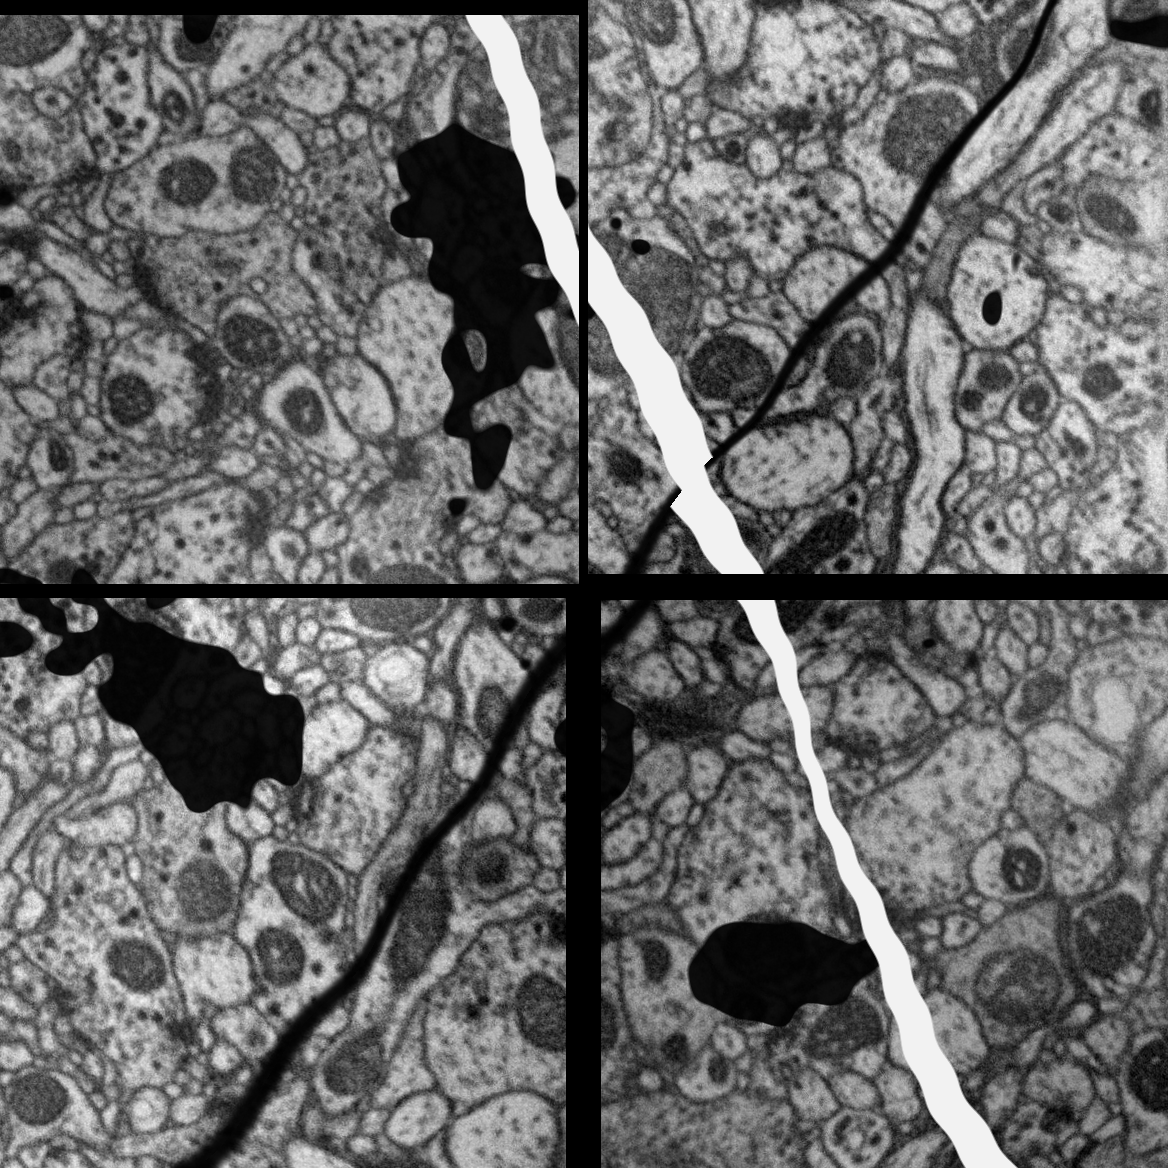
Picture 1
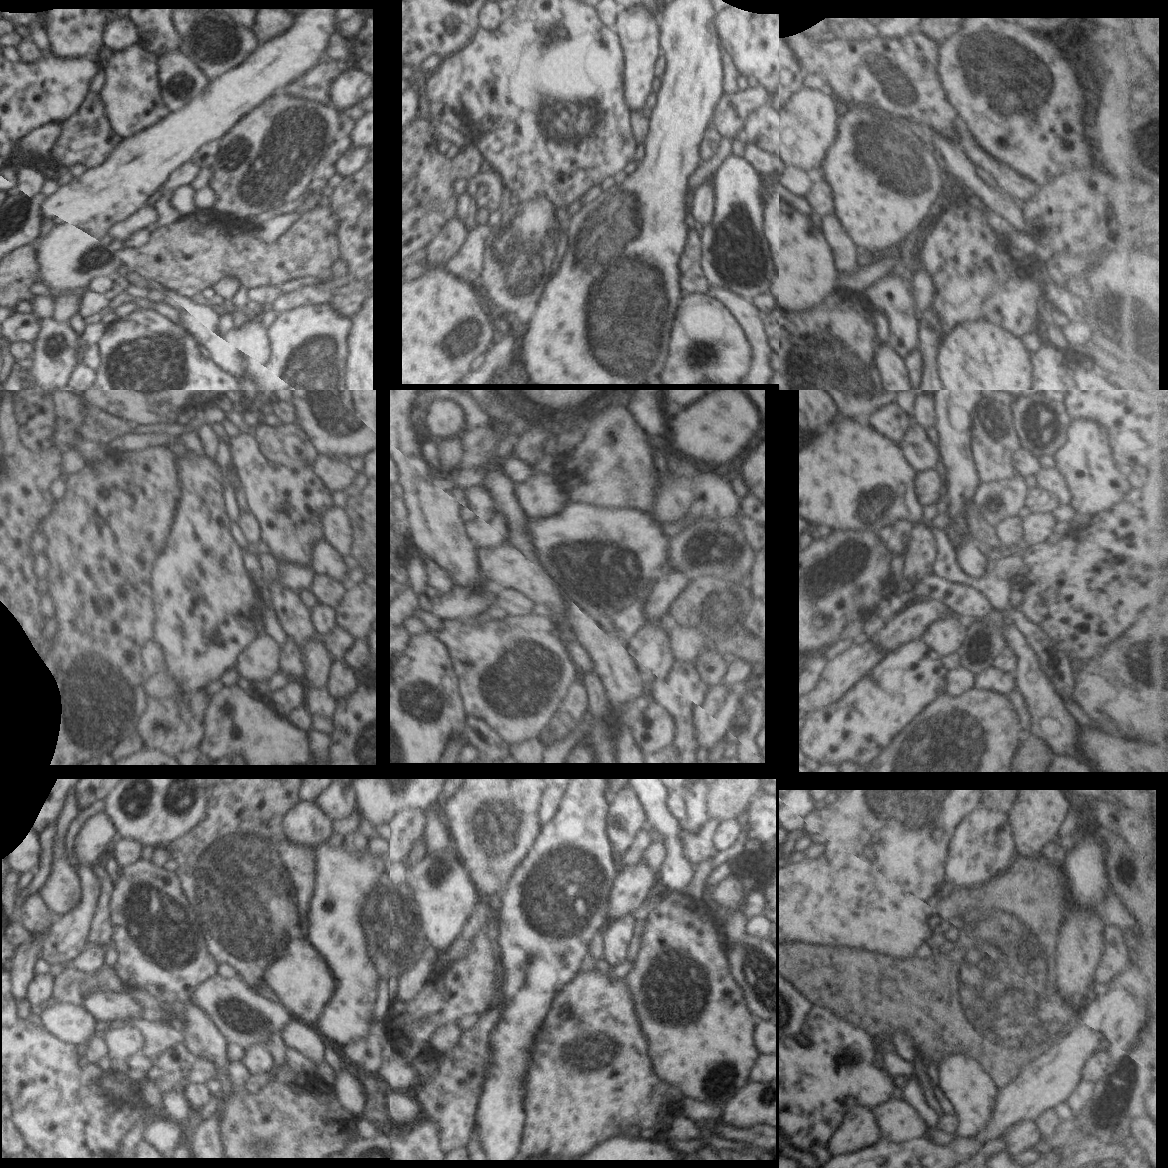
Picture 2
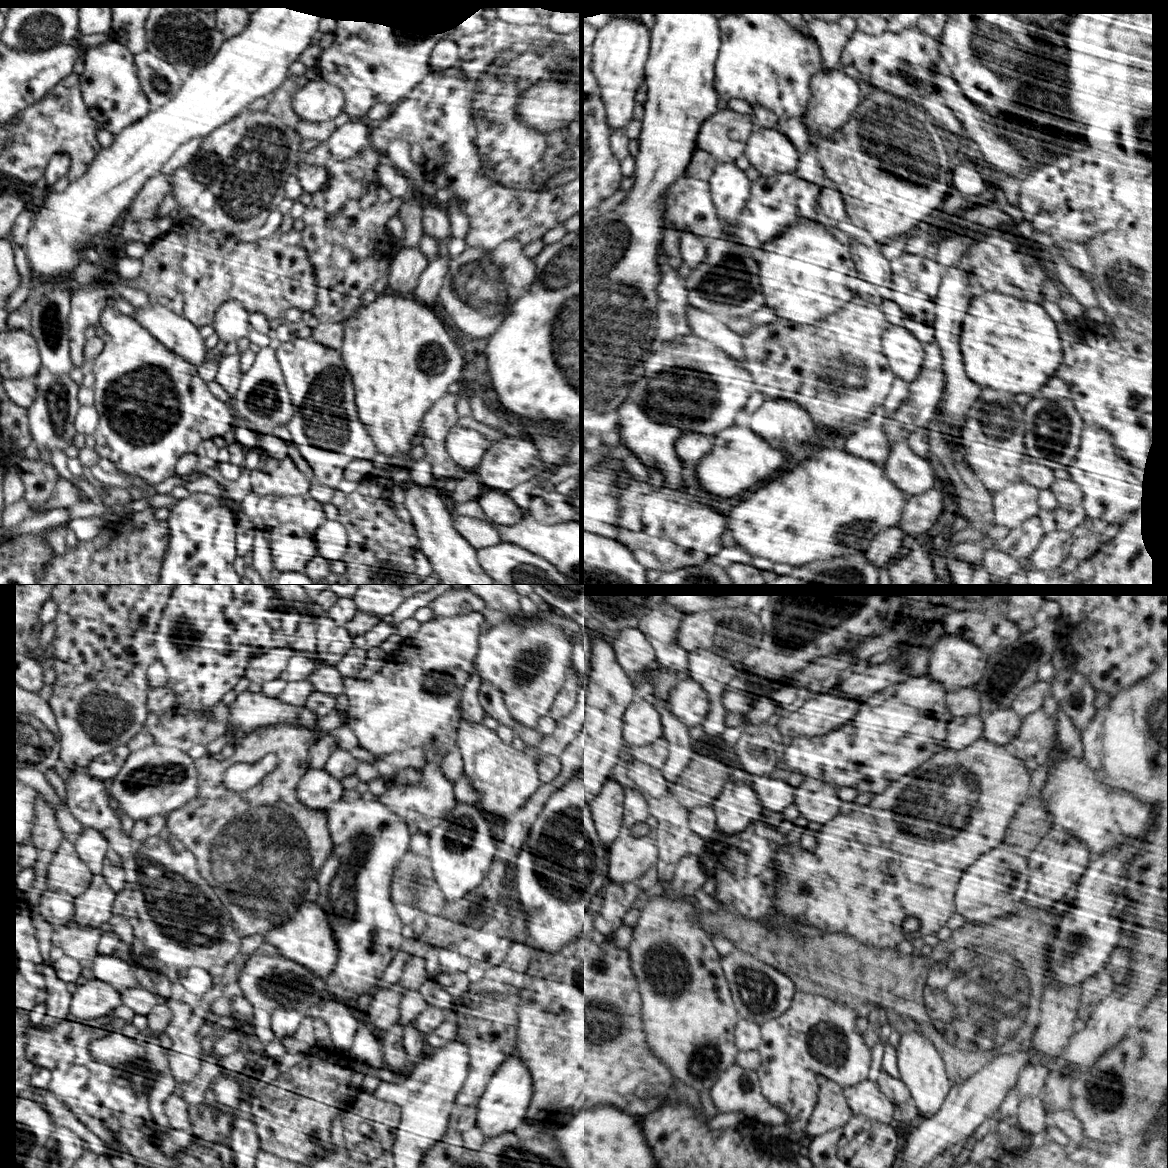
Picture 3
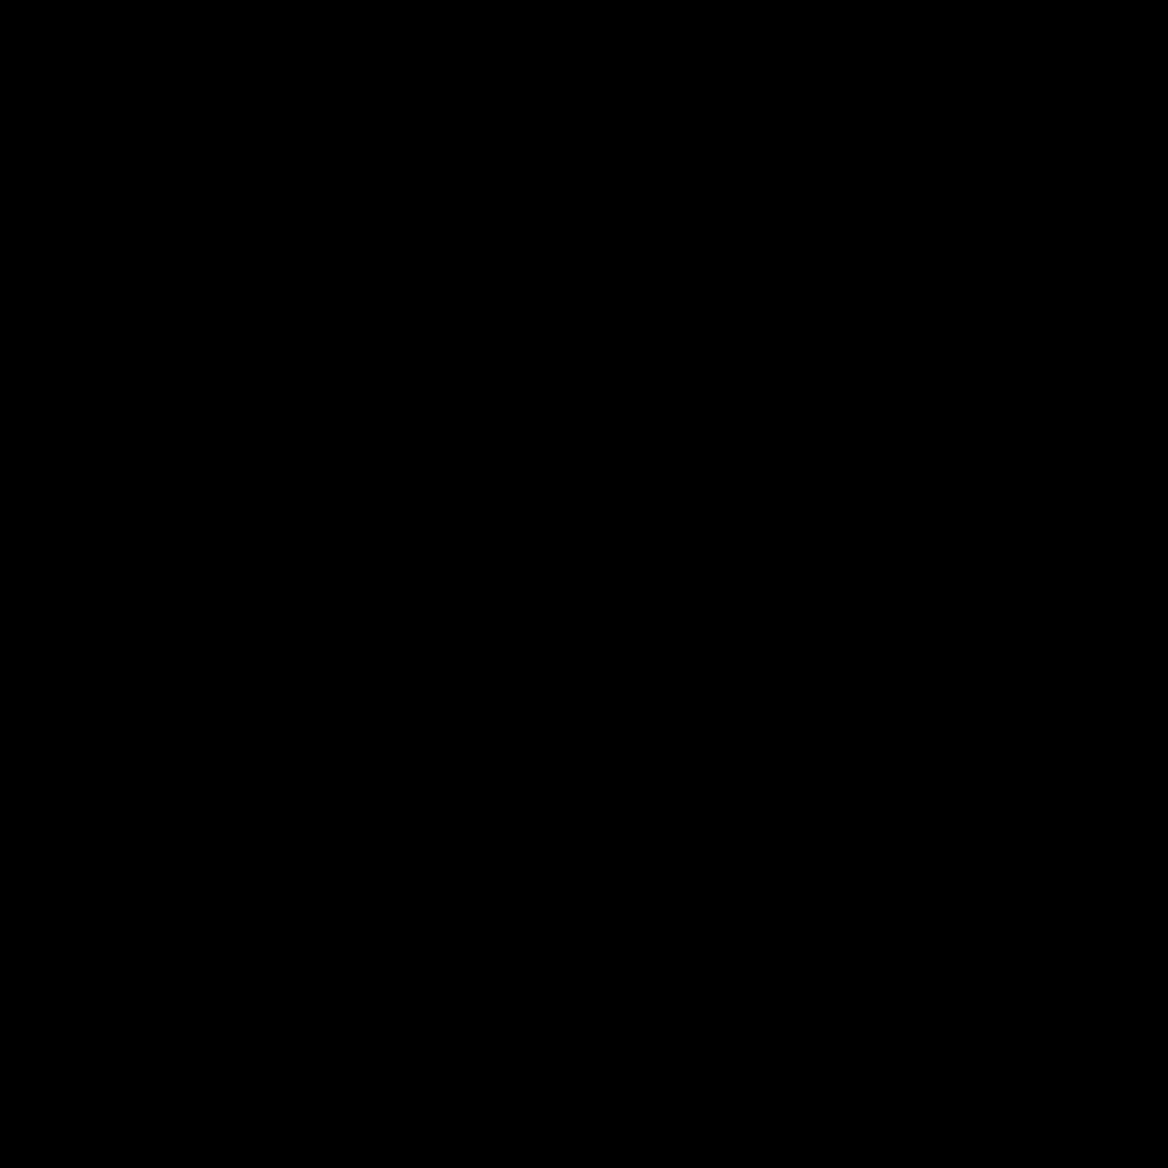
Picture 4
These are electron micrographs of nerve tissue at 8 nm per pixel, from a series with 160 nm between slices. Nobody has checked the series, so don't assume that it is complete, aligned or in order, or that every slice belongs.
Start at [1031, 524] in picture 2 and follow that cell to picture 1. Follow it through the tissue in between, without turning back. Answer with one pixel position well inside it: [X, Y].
[1021, 519]

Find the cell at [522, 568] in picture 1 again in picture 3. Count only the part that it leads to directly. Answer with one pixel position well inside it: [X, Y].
[598, 578]

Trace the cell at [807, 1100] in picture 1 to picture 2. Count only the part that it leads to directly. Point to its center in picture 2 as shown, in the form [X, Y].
[859, 1130]

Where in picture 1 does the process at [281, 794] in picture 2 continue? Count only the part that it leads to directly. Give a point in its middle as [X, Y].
[194, 867]

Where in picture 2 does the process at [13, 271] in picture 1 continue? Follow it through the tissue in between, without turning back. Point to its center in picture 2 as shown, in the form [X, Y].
[17, 271]

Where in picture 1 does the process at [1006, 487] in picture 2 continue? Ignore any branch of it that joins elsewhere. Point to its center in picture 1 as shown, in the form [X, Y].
[981, 456]

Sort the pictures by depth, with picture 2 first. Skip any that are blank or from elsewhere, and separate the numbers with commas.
2, 3, 1

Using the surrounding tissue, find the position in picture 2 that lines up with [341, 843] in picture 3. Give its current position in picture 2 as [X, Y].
[323, 877]

